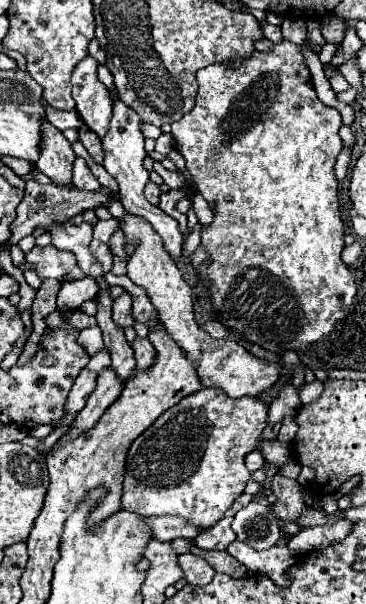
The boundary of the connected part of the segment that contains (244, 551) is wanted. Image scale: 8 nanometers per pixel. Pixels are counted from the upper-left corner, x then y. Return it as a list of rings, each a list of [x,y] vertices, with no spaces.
[[[237,539],[227,547],[227,551],[237,561],[241,561],[249,571],[269,575],[275,583],[285,583],[285,567],[289,567],[289,563],[293,563],[295,559],[287,545],[273,545],[265,551],[253,551]]]

